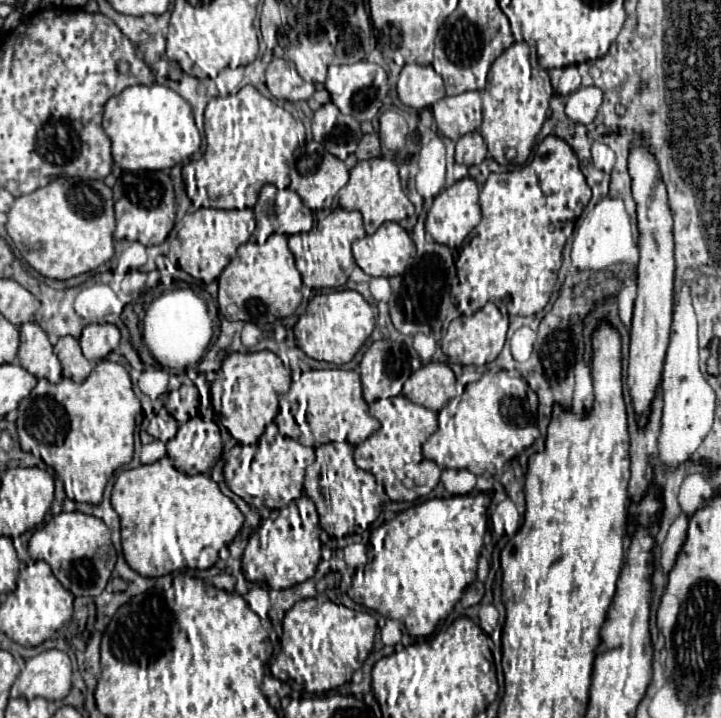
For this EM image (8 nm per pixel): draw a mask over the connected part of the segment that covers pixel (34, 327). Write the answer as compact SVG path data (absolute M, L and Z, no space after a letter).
M38 323L20 325L20 349L18 349L20 365L30 371L36 379L48 379L52 383L62 379L62 367L58 357L52 351L52 343L48 341L46 331Z

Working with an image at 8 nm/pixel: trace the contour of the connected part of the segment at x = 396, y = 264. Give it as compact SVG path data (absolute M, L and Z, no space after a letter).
M384 223L374 235L352 243L356 265L370 277L402 275L410 263L412 239L398 223Z

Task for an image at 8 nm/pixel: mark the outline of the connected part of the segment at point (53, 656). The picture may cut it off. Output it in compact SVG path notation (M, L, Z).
M48 649L48 651L42 651L40 655L26 661L26 667L22 669L20 677L11 687L10 697L23 697L25 699L42 697L42 699L48 699L48 701L58 701L58 699L64 699L70 693L70 687L72 687L70 657L60 649Z

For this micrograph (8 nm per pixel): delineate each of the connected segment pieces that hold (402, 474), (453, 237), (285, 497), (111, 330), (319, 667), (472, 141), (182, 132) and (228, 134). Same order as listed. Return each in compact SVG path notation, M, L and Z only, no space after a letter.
M404 395L374 401L370 405L370 413L382 423L382 427L370 439L354 447L353 457L357 467L374 475L376 493L384 501L382 504L391 501L414 501L418 497L430 495L440 481L440 467L422 455L422 443L438 429L436 413L412 403Z
M464 177L456 181L448 191L444 189L436 199L432 209L426 217L426 231L434 237L434 241L448 245L448 247L460 247L464 239L470 235L470 231L480 221L480 205L478 205L478 183L472 177Z
M270 423L256 445L237 444L224 457L224 479L232 493L242 497L252 507L280 509L302 495L304 471L314 463L314 449L278 433L276 423Z
M92 323L86 325L80 335L80 347L86 359L100 361L120 343L120 331L112 323Z
M304 599L286 613L282 628L281 650L272 663L272 675L298 691L320 695L346 683L346 667L352 671L362 667L374 645L376 617L366 611L352 611L332 601Z
M478 131L464 135L455 146L456 163L464 163L468 167L478 165L486 159L486 143Z
M134 85L124 89L118 97L112 97L106 103L102 127L112 141L114 163L130 171L160 171L174 167L176 163L192 157L202 143L190 105L176 91L164 85Z
M246 85L246 87L242 87L236 93L236 95L228 95L228 97L214 97L210 103L208 103L208 107L206 107L206 113L204 113L204 133L206 133L206 151L204 151L204 155L200 157L200 159L196 159L196 161L191 161L186 164L182 169L182 177L185 185L185 191L187 196L192 202L192 206L194 209L199 209L201 207L214 208L214 209L246 209L246 207L254 207L254 203L256 203L256 199L258 199L258 191L264 187L266 184L273 184L277 187L277 189L286 189L290 184L289 170L290 166L294 162L294 149L299 146L300 136L298 134L298 130L296 129L296 125L298 122L296 120L296 116L298 114L305 115L306 122L300 122L299 124L304 125L304 123L310 123L313 111L309 108L307 101L301 101L299 104L289 102L286 100L281 100L281 102L277 102L276 100L268 99L268 97L264 97L264 95L260 95L252 85Z

